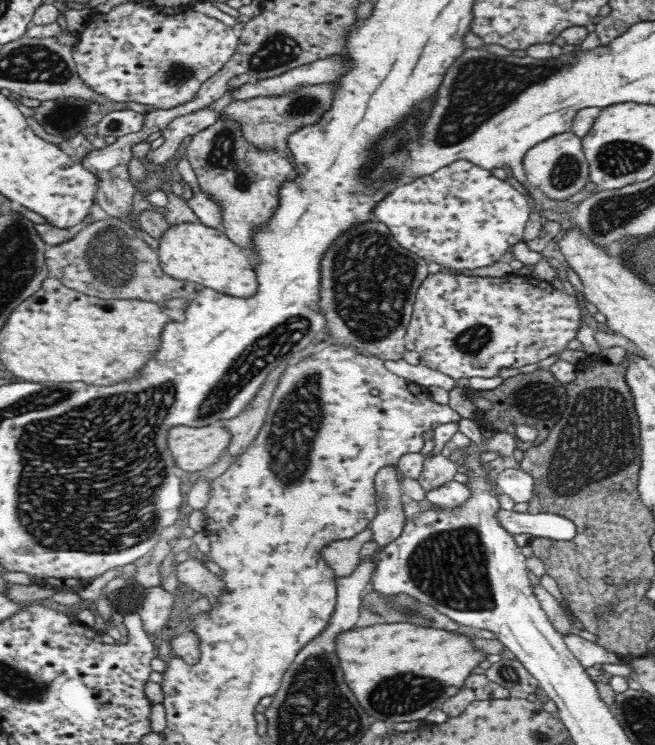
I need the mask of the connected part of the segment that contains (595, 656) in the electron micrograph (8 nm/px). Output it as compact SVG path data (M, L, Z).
M573 633L563 637L566 646L584 668L605 666L606 664L626 665L629 659L619 658L616 653L608 651L604 645L590 642Z

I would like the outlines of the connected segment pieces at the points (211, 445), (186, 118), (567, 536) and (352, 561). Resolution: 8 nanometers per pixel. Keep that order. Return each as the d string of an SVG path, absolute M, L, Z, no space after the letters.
M219 425L199 428L178 426L170 430L168 446L176 466L187 473L205 472L227 451L230 438L232 433Z
M206 106L196 112L184 114L172 120L161 130L164 136L164 143L155 150L150 150L144 157L144 162L156 165L163 164L170 160L177 151L183 148L189 136L208 128L217 121L217 113Z
M504 510L497 515L502 527L512 536L531 534L551 542L569 542L576 536L577 526L572 520L558 514L529 514Z
M367 527L350 540L330 542L328 546L320 548L320 555L326 559L326 563L336 576L350 576L354 572L354 568L358 566L362 545L372 538L373 531Z

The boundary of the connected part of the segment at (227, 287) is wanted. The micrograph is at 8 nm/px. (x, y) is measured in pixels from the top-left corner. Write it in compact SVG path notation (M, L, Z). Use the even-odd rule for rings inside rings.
M201 222L169 225L159 238L157 253L163 271L174 279L194 281L198 286L208 287L220 293L242 298L252 296L257 291L257 274L255 273L251 254L230 240L223 230L210 228Z

